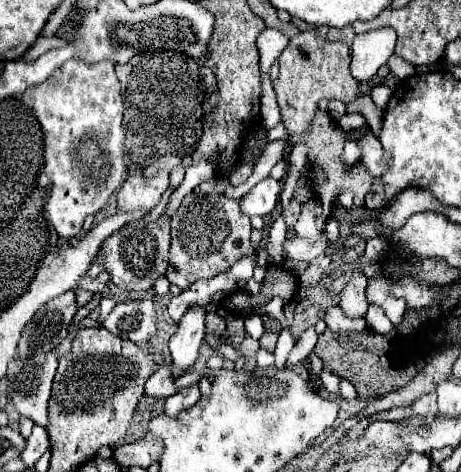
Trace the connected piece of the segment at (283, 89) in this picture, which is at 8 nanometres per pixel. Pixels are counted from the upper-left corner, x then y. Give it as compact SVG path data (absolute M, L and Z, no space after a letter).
M301 31L289 41L279 57L279 79L273 81L281 117L289 135L301 135L309 131L319 99L339 99L343 103L351 103L361 95L359 83L349 71L349 61L351 55L345 43L325 41L315 31Z

